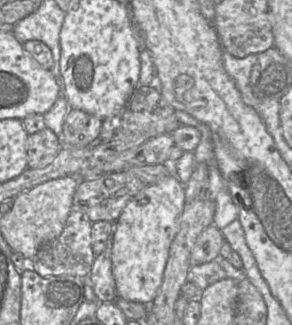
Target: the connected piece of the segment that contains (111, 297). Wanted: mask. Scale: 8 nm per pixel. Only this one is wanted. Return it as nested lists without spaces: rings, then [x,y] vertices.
[[[113,235],[108,238],[105,250],[95,258],[90,272],[95,295],[101,303],[114,302],[117,298],[112,272]]]

